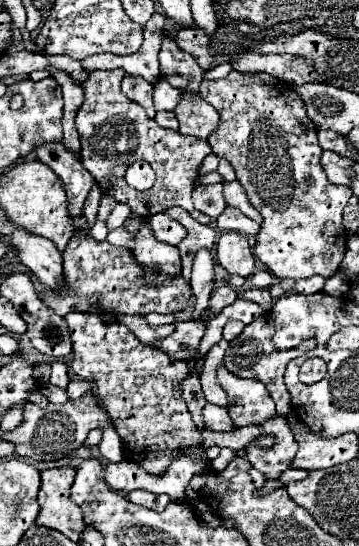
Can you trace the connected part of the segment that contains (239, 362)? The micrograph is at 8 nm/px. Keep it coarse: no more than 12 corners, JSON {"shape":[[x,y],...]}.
{"shape":[[270,315],[244,327],[226,351],[226,369],[268,387],[278,415],[292,411],[288,361],[314,339],[278,351]]}

